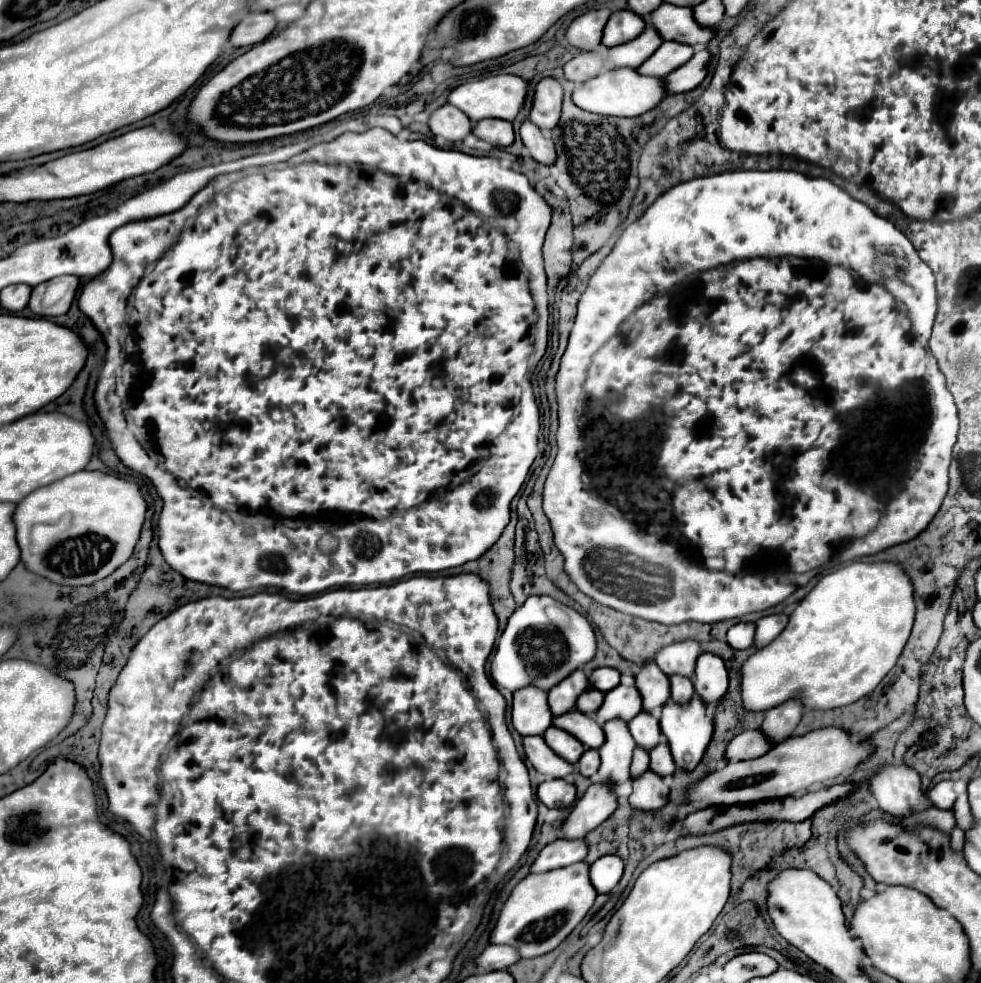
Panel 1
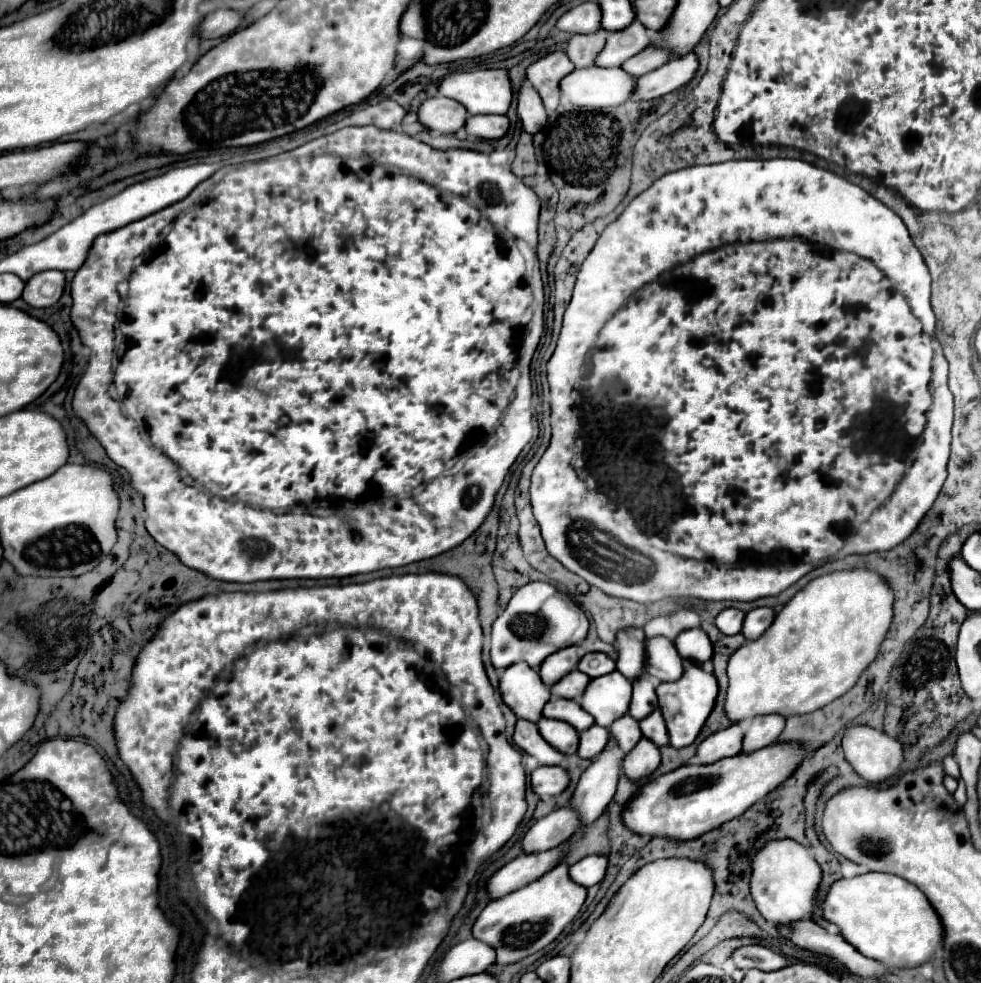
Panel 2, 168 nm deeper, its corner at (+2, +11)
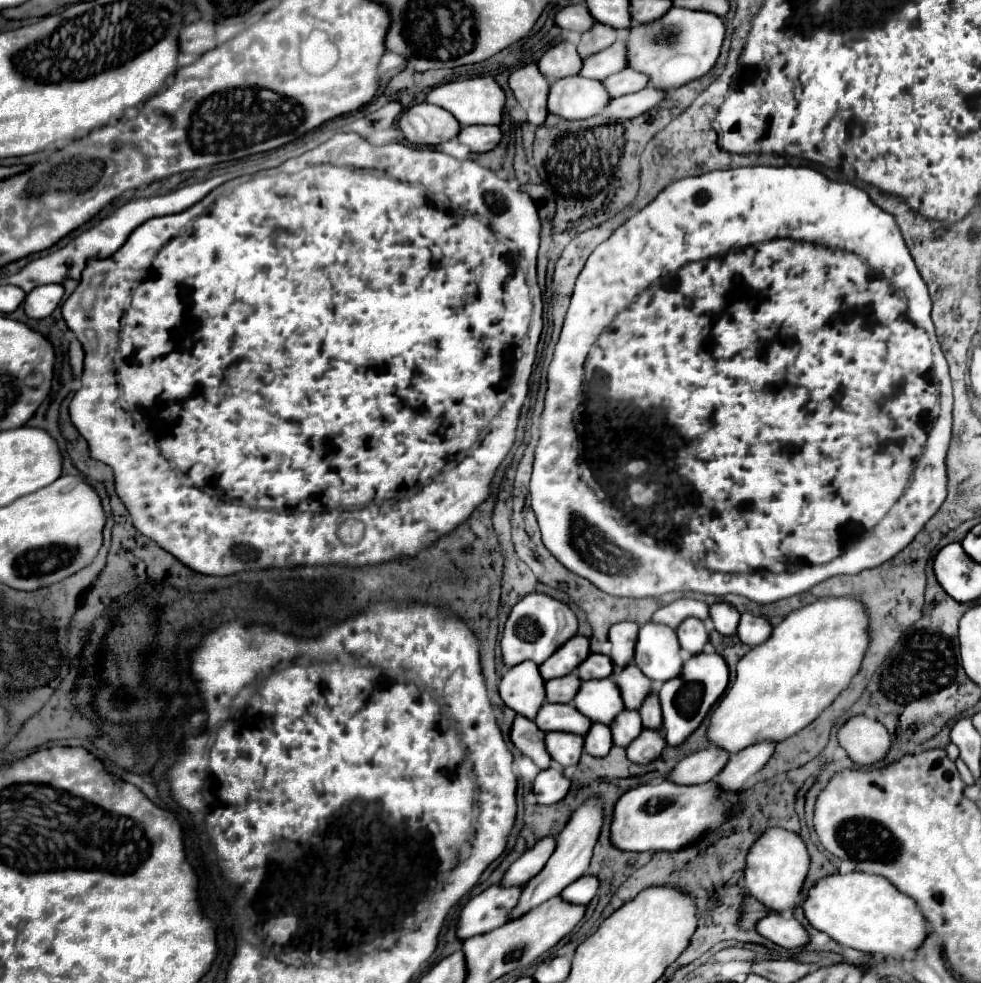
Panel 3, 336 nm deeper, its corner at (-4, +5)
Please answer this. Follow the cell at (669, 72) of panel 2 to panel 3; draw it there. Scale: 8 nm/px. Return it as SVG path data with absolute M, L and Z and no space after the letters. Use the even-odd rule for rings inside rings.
M647 85L645 89L637 91L637 93L629 93L617 99L611 99L609 107L603 111L605 115L611 115L615 119L633 119L649 109L653 109L659 101L665 99L665 91Z

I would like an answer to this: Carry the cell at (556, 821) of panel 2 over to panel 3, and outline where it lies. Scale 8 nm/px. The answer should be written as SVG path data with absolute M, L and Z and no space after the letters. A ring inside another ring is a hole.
M547 835L543 839L539 839L535 843L535 847L527 849L505 873L503 877L503 885L521 885L521 883L527 883L531 881L543 867L545 863L549 861L551 853L555 851L555 843L557 843L557 837L555 835Z

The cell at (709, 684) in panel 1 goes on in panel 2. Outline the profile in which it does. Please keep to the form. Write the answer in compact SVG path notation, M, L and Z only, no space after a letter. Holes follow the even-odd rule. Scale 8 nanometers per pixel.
M687 629L679 633L679 637L675 639L675 647L685 661L693 661L699 665L713 657L711 641L707 633L703 633L703 629Z

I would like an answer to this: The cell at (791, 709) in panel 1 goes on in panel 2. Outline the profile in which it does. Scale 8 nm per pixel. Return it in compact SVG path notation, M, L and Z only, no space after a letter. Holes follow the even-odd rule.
M765 715L746 719L739 725L744 730L741 753L753 753L777 741L785 727L785 719L781 715Z

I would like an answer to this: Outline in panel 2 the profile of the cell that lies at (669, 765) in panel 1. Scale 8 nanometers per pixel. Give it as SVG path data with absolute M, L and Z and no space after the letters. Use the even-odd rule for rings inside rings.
M655 709L653 713L649 713L643 721L639 721L639 727L641 727L641 733L651 739L655 745L667 745L669 743L669 735L667 735L667 729L665 729L665 721L663 721L663 715L659 713L659 709Z

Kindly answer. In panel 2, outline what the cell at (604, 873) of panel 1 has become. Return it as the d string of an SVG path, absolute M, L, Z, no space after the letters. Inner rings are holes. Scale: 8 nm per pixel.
M601 855L585 857L579 863L569 867L571 881L575 881L585 889L597 885L605 877L605 871L607 871L607 857L601 857Z

